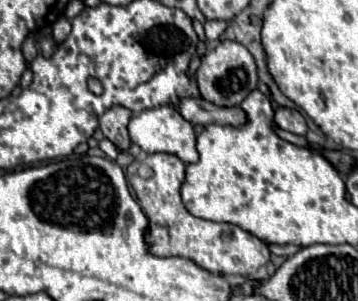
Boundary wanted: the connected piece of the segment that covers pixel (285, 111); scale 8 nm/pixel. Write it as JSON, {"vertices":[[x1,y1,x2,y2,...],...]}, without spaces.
{"vertices":[[277,107,275,109,275,123,285,129,291,131,295,135,305,135,307,133,307,123,305,117,297,111,297,109,289,109,289,107]]}

